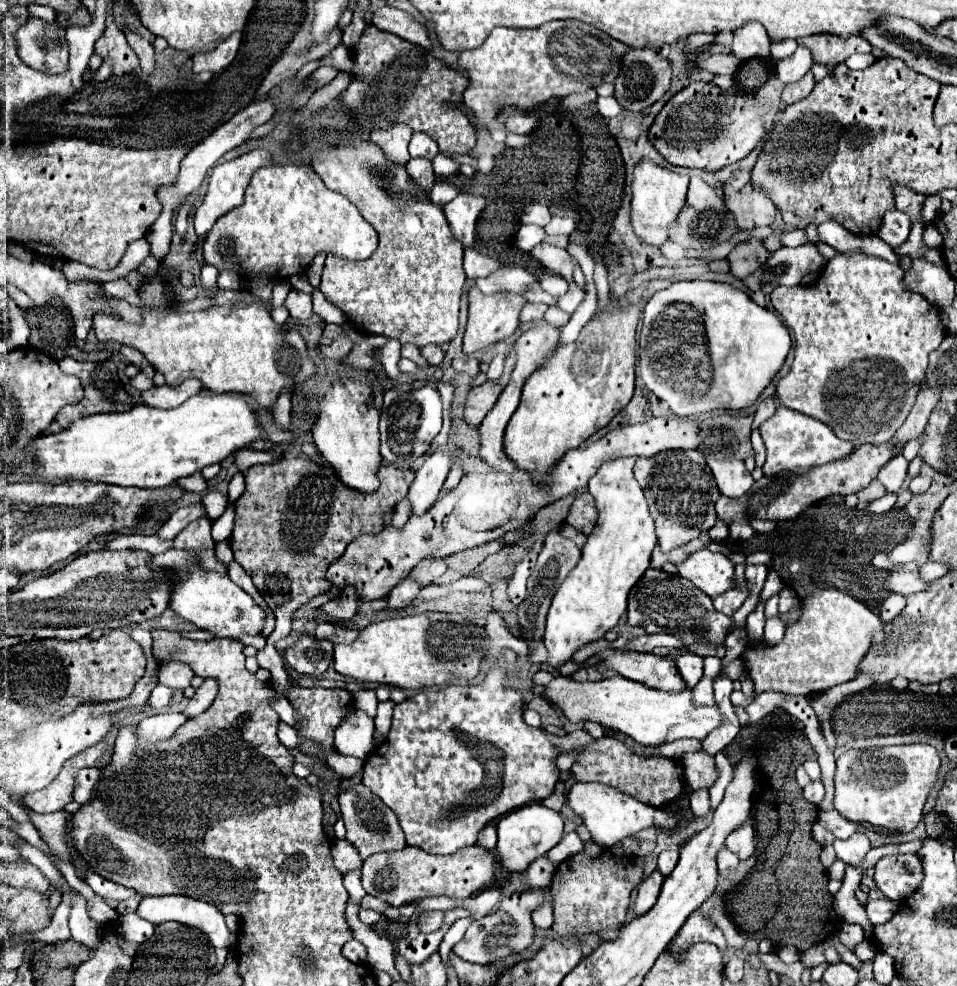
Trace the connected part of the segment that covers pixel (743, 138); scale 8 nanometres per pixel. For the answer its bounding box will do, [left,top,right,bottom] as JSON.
[649,82,771,172]

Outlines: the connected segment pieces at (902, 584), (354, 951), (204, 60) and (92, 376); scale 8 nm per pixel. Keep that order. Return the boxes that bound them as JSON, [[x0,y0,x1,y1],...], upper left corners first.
[[883,562,929,596],[343,940,367,962],[191,32,241,72],[57,358,135,430]]

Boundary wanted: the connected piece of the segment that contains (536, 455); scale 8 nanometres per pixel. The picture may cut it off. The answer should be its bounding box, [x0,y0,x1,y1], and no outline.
[505,306,641,474]

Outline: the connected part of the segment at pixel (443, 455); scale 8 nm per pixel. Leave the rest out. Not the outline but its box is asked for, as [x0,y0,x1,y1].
[409,448,453,514]

